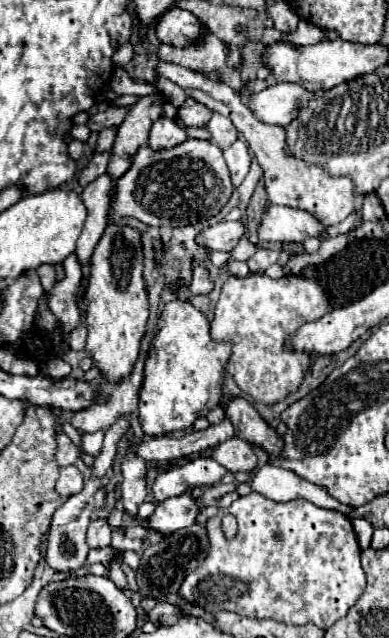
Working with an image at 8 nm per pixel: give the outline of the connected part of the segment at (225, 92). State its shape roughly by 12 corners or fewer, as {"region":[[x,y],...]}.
{"region":[[159,63],[159,75],[233,121],[273,205],[325,227],[353,211],[351,179],[285,153],[285,127],[257,121],[231,87]]}

